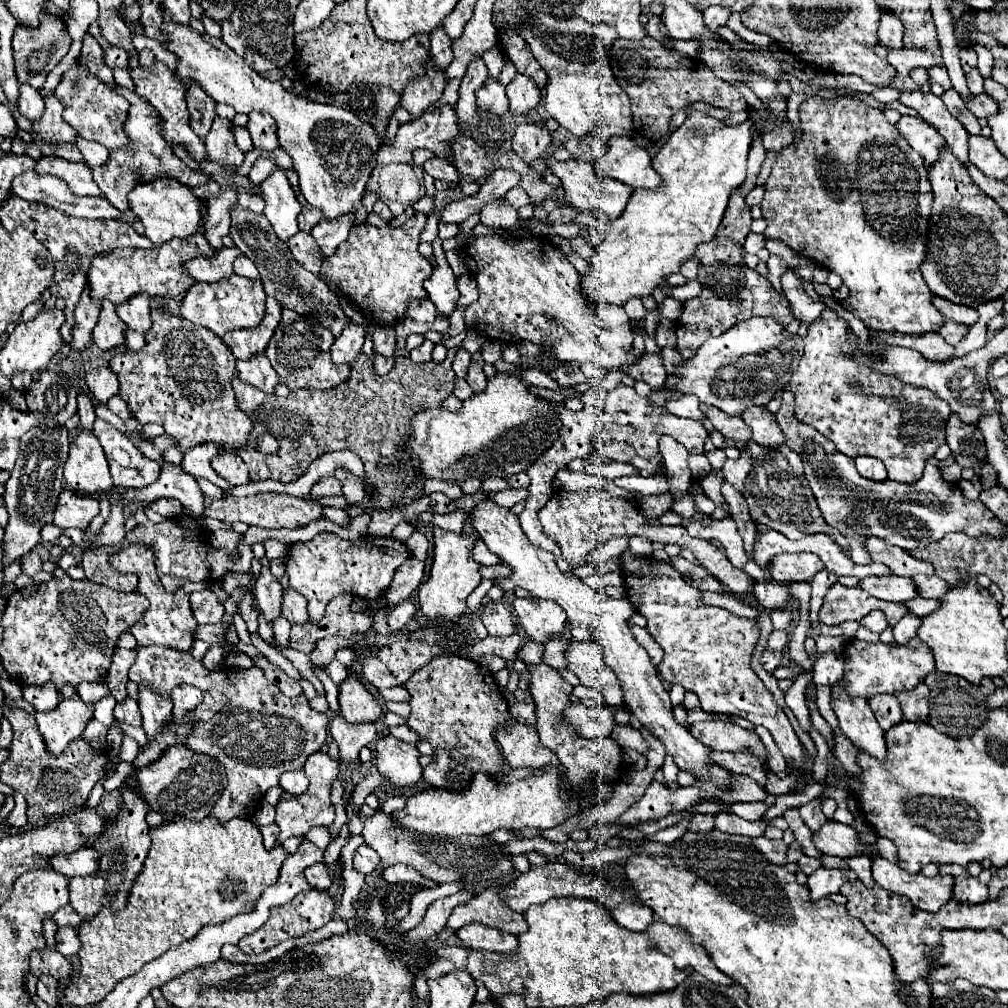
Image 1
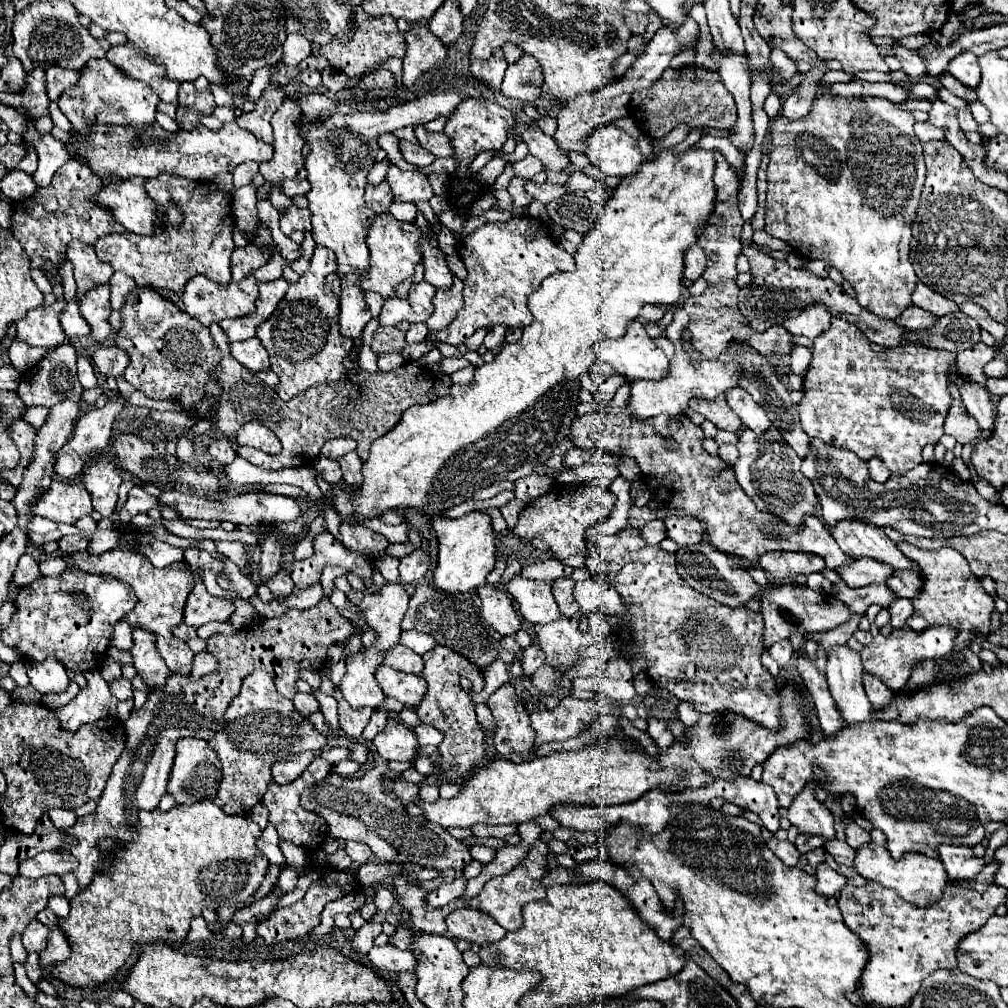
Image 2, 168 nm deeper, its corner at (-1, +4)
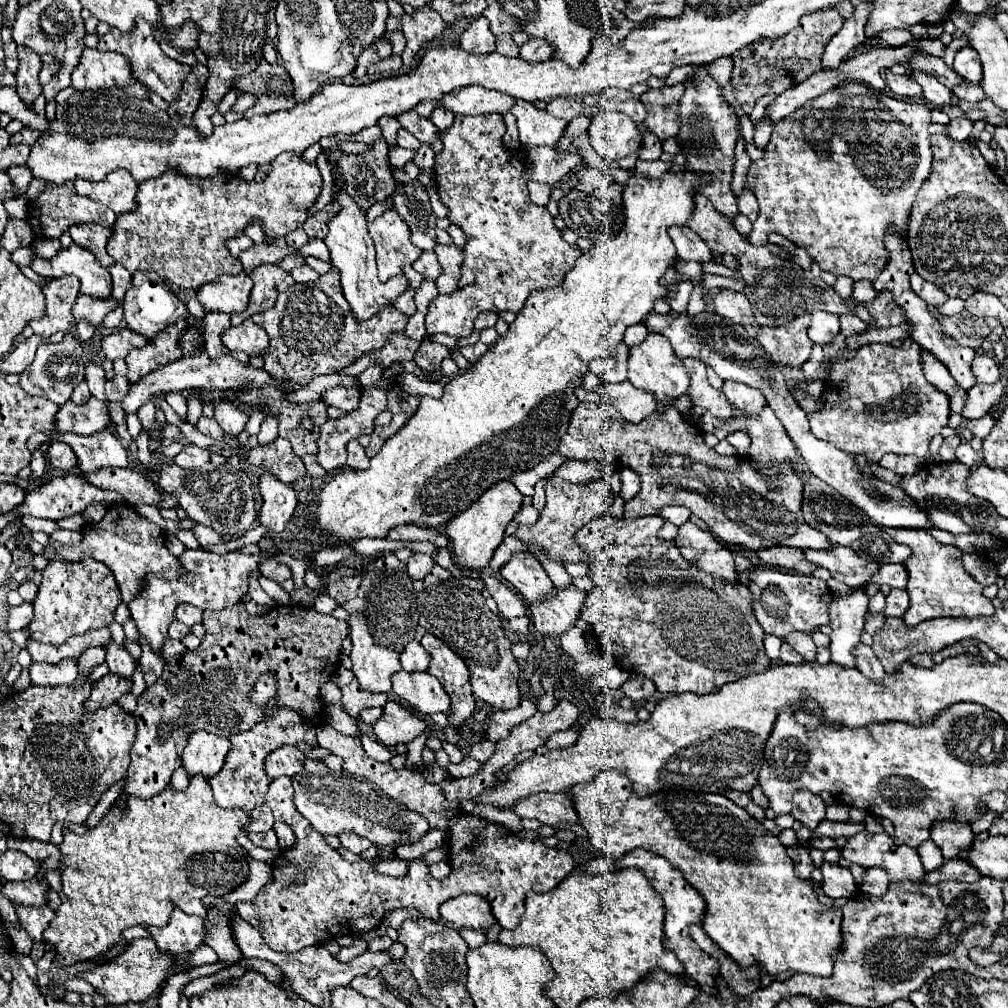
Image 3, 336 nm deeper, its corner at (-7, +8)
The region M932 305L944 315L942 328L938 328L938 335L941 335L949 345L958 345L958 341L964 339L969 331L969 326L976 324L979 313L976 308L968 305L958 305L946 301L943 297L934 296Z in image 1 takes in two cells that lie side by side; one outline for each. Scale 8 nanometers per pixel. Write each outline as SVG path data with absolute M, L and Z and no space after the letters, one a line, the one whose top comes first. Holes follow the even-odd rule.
M934 296L932 305L938 309L940 313L944 315L944 318L955 321L961 325L973 326L978 320L979 313L976 308L968 307L968 305L958 305L957 303L951 303L946 301L943 297Z
M944 318L942 328L938 328L938 335L941 335L949 345L958 345L958 341L964 339L969 331L969 326L955 323L955 321Z

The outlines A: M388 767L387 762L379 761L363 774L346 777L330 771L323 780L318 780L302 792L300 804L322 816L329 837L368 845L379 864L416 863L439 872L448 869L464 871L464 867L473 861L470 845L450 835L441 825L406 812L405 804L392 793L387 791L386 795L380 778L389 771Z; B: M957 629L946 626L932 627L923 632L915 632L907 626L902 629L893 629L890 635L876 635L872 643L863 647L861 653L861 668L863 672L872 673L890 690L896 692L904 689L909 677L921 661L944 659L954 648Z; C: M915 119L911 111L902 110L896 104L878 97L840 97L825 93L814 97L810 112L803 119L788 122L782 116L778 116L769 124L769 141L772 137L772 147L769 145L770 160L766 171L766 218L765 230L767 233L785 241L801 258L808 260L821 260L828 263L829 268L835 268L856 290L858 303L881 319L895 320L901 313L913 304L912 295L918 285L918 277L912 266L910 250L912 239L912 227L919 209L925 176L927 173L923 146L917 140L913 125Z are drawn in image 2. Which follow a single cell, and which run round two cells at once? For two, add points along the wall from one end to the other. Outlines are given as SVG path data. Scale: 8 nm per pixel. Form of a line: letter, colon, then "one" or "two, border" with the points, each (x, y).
A: one
B: one
C: one

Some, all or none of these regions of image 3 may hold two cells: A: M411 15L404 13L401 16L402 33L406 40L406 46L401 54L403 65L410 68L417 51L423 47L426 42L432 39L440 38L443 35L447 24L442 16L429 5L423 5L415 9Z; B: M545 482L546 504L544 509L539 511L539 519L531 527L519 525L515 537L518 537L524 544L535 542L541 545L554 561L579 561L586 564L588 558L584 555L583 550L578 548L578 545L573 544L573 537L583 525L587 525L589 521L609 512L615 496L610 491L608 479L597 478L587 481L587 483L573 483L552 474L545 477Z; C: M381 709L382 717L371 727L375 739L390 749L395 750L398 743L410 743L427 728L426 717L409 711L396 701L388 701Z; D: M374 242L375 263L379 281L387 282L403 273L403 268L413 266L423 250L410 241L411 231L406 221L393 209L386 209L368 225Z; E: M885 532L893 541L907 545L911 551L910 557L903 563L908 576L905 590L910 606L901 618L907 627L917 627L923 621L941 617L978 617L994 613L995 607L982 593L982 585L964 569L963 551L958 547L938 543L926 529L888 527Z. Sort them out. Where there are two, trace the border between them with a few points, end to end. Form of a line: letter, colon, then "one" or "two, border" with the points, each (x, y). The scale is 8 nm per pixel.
A: one
B: one
C: one
D: one
E: one

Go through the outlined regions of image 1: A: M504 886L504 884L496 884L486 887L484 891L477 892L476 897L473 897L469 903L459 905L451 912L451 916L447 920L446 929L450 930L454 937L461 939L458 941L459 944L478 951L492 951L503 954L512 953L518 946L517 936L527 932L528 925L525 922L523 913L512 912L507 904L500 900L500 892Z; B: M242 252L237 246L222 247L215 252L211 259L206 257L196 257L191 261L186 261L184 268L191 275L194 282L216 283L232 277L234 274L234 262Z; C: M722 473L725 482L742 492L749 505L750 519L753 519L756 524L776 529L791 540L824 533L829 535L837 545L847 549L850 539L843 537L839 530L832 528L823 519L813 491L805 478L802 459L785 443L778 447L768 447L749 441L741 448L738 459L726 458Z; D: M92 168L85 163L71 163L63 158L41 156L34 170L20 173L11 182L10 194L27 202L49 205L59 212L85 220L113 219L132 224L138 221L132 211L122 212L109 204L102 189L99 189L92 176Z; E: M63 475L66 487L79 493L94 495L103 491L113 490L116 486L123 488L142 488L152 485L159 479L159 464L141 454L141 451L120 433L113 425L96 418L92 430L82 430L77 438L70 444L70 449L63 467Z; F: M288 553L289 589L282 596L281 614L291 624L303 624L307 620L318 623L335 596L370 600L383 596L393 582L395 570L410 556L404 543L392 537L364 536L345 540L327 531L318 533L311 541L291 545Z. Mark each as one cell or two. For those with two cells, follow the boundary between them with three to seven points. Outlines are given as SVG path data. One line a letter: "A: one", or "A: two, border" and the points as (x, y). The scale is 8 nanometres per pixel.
A: two, border (454, 934), (469, 922), (480, 922), (511, 932), (516, 936)
B: one
C: two, border (741, 448), (752, 458), (742, 492)
D: two, border (34, 169), (40, 174), (57, 176), (77, 194), (85, 195), (92, 193), (103, 196)
E: two, border (92, 430), (104, 452), (111, 480), (116, 485)
F: two, border (289, 588), (298, 591), (306, 599), (308, 619)

